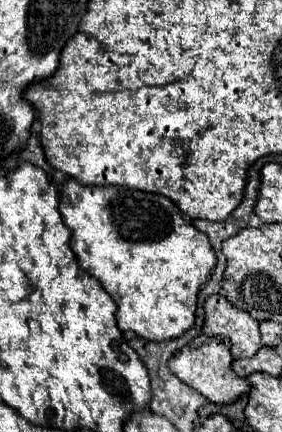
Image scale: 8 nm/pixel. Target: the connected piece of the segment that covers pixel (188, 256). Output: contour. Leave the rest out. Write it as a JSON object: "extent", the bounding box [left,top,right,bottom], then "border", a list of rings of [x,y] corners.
{"extent":[59,178,217,342],"border":[[[67,178],[59,188],[59,212],[71,228],[69,246],[79,266],[95,276],[117,304],[119,330],[135,332],[141,338],[163,342],[183,336],[195,322],[199,286],[207,280],[217,264],[217,256],[203,232],[185,222],[181,210],[161,194],[149,194],[121,186],[87,186],[75,178]]]}

